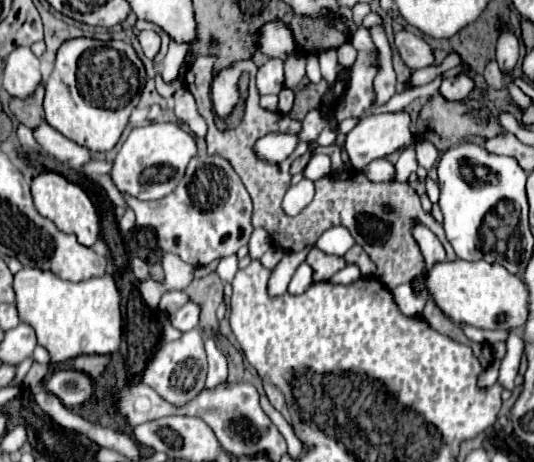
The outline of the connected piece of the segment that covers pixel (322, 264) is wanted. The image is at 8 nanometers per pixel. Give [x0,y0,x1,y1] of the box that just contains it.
[306,249,338,281]

